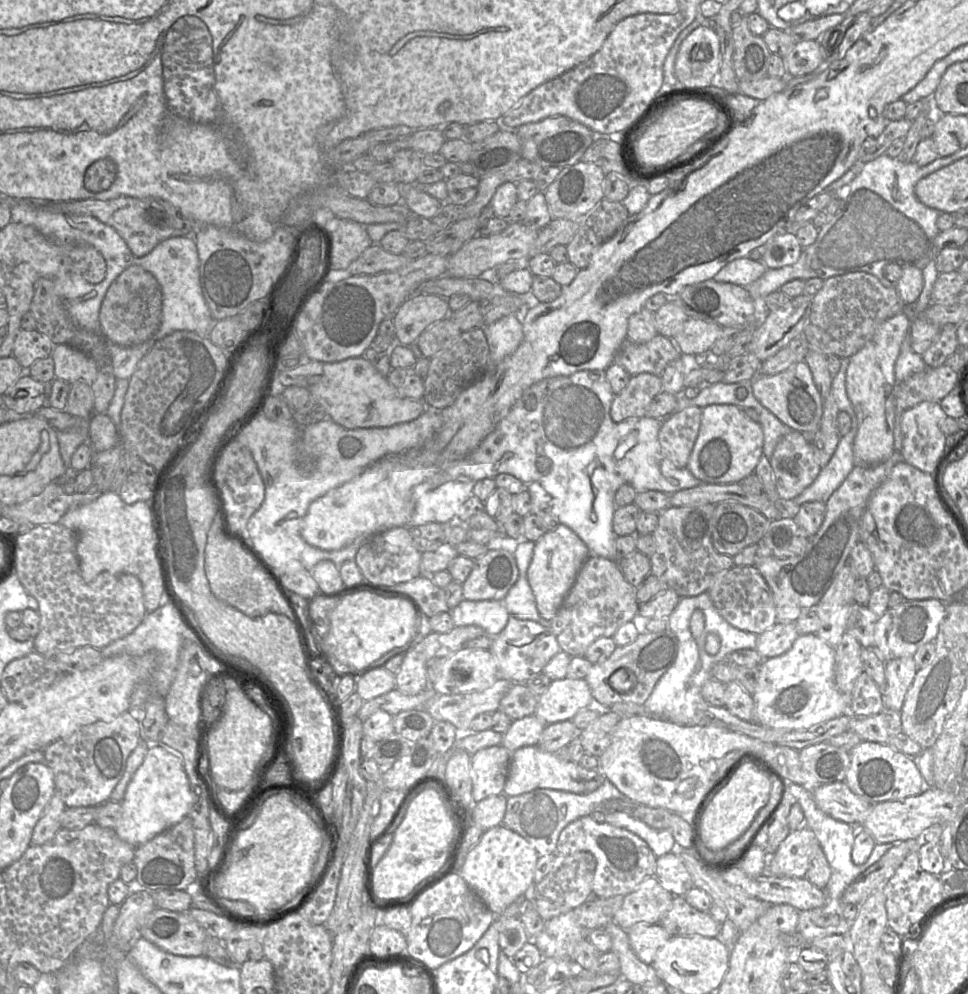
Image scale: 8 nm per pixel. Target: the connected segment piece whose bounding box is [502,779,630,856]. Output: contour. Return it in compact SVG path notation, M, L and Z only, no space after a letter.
M605 779L596 790L586 794L539 788L521 795L507 797L502 825L526 839L539 856L557 854L556 845L561 831L569 823L588 816L595 810L603 810L603 803L611 799L630 800L608 779Z

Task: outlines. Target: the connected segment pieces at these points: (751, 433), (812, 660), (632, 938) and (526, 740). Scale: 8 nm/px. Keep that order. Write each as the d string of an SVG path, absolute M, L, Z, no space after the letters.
M712 404L702 408L701 423L686 468L701 483L732 484L739 483L755 468L763 455L764 435L760 424L751 419L742 408L732 404Z
M815 633L801 634L794 641L791 648L784 654L768 659L763 659L759 665L759 678L756 686L756 690L752 695L754 700L754 719L753 721L758 722L761 725L771 727L771 728L781 728L781 729L808 729L815 725L826 722L830 719L838 717L844 713L849 712L849 696L845 696L835 685L834 681L834 671L835 671L835 648L831 647L824 640L818 637Z
M637 923L626 930L633 951L648 965L653 964L659 948L671 939L671 935L661 924Z
M535 714L512 720L508 730L503 734L502 744L510 752L538 744L546 724Z

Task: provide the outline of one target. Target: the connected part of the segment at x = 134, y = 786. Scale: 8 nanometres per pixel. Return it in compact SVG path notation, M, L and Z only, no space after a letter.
M150 745L143 763L127 786L121 805L122 818L114 830L120 839L134 847L147 843L187 817L192 808L192 793L183 767L181 754L174 749L170 752L161 745Z

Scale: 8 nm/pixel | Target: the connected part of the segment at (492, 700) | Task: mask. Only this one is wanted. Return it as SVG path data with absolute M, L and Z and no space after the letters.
M499 676L491 686L481 691L434 695L424 709L435 721L450 722L460 733L476 733L470 732L472 720L481 713L499 710L502 698L513 684Z

